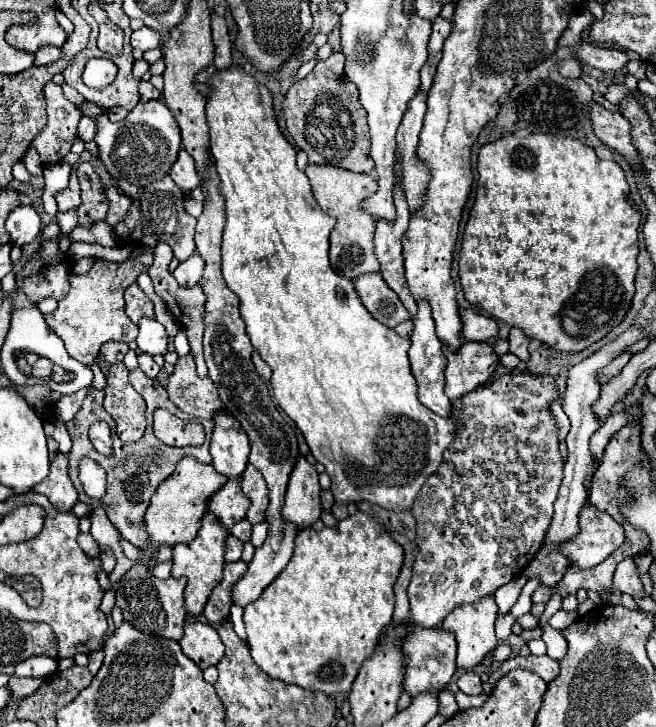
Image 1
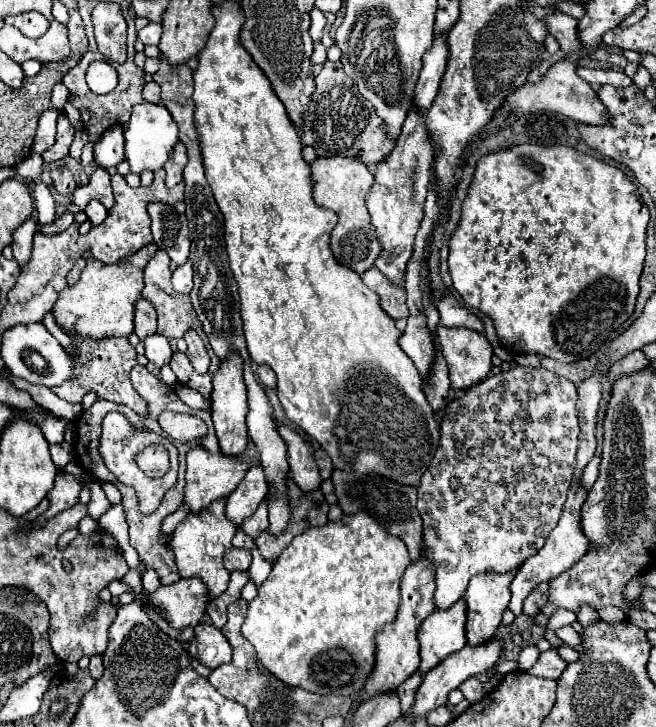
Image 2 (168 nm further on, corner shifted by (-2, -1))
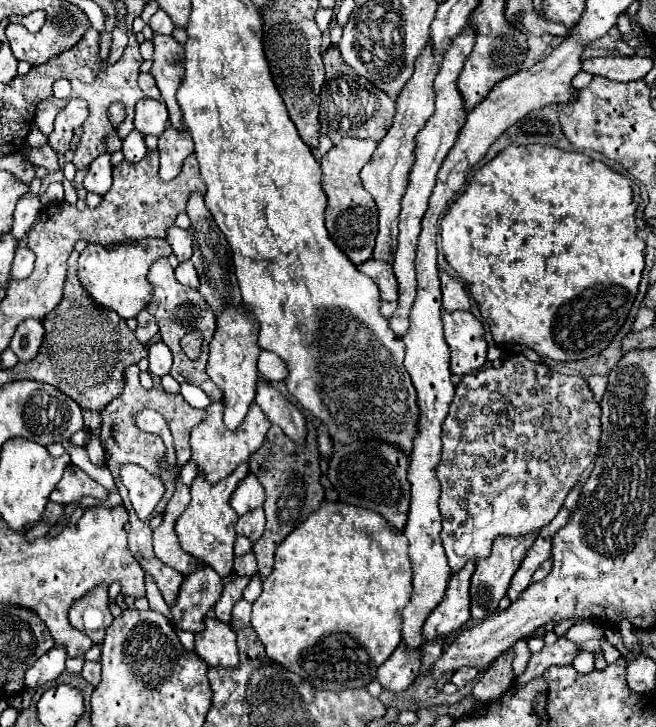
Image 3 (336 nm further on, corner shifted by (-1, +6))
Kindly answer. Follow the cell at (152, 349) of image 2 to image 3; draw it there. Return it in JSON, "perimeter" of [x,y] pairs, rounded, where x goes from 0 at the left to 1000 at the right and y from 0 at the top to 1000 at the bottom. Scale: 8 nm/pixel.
{"perimeter":[[[248,469],[230,472],[224,477],[227,483],[227,513],[248,519],[258,513],[261,502],[264,502],[264,491],[261,491],[261,480],[255,480],[255,475]]]}

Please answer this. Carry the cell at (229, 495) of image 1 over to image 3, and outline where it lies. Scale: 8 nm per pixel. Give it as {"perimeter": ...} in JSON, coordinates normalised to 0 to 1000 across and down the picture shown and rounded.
{"perimeter":[[[380,651],[367,664],[364,670],[355,675],[352,686],[349,686],[349,695],[355,697],[355,703],[361,708],[373,708],[377,703],[386,703],[392,697],[398,697],[404,689],[404,675],[401,670],[395,667],[392,656],[386,651]]]}

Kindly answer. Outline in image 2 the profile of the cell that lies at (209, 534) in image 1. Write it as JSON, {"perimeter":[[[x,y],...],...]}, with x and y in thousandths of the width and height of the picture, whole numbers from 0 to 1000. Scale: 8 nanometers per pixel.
{"perimeter":[[[329,688],[329,693],[323,693],[323,699],[317,699],[317,704],[293,704],[293,707],[287,707],[271,721],[271,726],[265,729],[262,743],[259,743],[259,754],[265,757],[268,779],[274,784],[274,792],[277,795],[302,792],[317,806],[320,823],[335,820],[348,809],[351,787],[341,781],[338,768],[354,754],[354,740],[357,740],[357,735],[363,729],[345,713],[341,693],[345,693],[345,688]]]}

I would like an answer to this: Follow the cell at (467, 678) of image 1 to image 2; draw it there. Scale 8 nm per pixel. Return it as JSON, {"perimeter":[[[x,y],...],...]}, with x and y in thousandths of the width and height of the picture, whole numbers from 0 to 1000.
{"perimeter":[[[713,933],[713,935],[707,935],[707,938],[698,944],[698,949],[704,949],[704,955],[710,957],[710,963],[713,963],[716,968],[732,966],[732,963],[738,960],[738,946],[735,946],[735,938],[732,938],[729,933]]]}

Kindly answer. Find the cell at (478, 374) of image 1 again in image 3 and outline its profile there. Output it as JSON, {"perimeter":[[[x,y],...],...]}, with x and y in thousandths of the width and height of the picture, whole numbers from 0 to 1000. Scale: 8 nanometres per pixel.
{"perimeter":[[[675,431],[678,469],[688,480],[688,513],[712,516],[742,497],[736,447],[718,431]]]}

